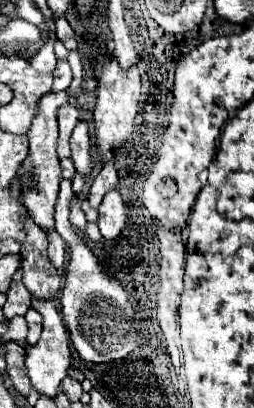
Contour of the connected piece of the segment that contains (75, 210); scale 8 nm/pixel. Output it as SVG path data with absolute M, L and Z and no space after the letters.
M72 204L72 206L70 206L70 222L72 222L76 228L84 230L84 226L86 226L86 218L84 218L84 212L82 212L80 204Z

